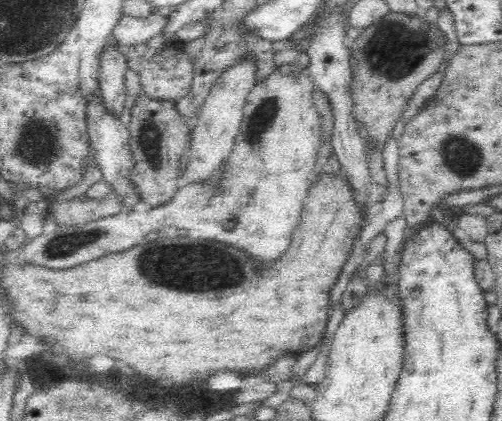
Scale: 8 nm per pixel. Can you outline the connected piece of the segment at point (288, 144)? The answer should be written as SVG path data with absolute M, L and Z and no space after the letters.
M292 64L294 70L275 69L259 80L247 95L243 109L242 124L230 151L225 179L222 180L226 190L223 194L210 195L197 182L181 181L170 200L151 206L149 211L124 210L92 222L73 227L46 229L39 237L23 243L20 249L23 264L37 265L47 269L62 270L87 263L92 259L135 247L143 243L142 237L148 233L161 234L165 228L177 228L187 231L189 236L200 240L215 240L231 243L235 247L247 249L251 255L261 259L279 257L291 241L291 233L297 228L300 213L304 206L304 197L310 184L310 176L318 156L321 143L321 117L313 105L314 92L317 90L315 79L308 68Z

